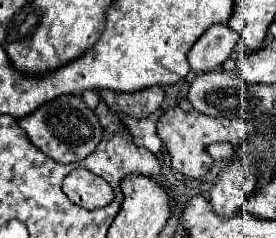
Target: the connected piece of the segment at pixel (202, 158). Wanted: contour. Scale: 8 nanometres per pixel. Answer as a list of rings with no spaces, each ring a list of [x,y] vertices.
[[[172,108],[172,110],[164,112],[158,120],[158,136],[170,152],[172,168],[188,178],[202,178],[210,170],[214,160],[206,152],[208,144],[212,144],[212,142],[240,144],[248,138],[252,128],[254,128],[254,124],[242,120],[242,118],[210,118],[196,110],[184,112],[180,108]]]

